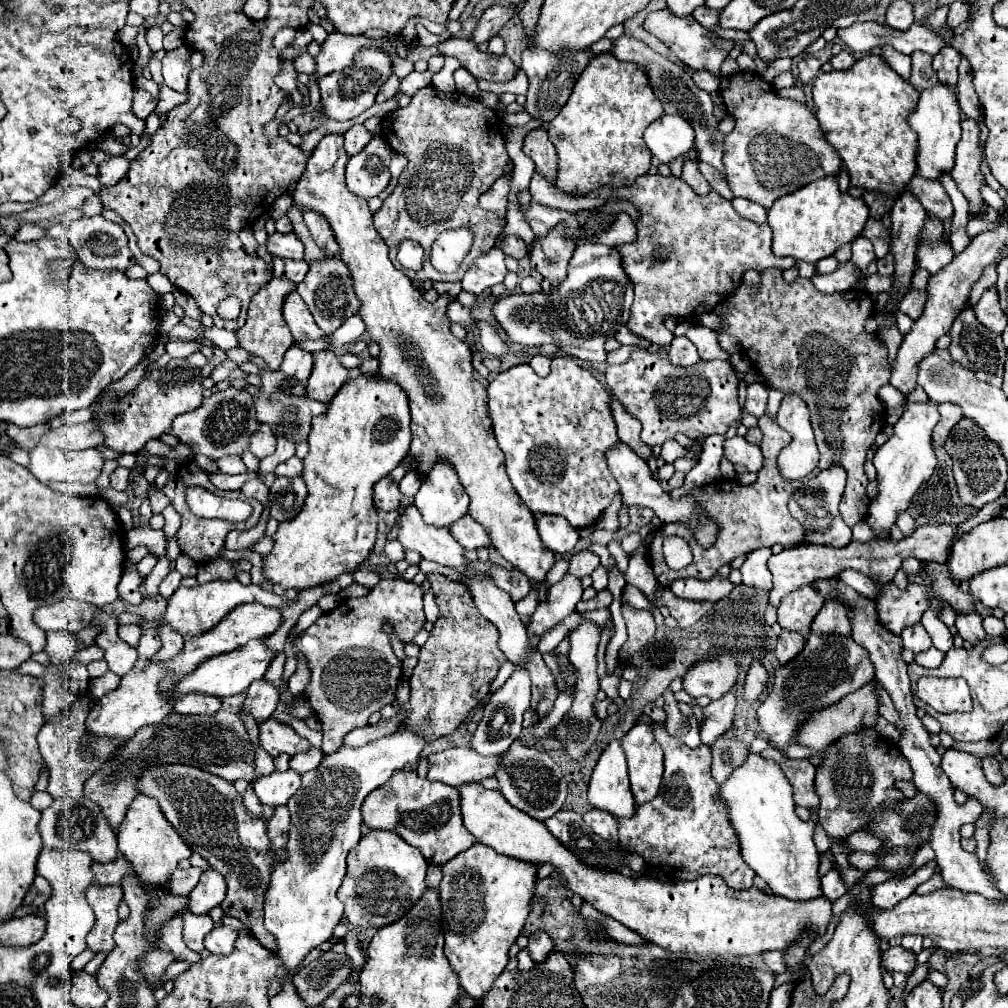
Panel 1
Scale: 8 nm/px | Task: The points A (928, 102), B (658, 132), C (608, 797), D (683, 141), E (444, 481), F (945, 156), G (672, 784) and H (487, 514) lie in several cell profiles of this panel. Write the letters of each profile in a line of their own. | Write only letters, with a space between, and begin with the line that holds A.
A F
B D
C
E
G
H

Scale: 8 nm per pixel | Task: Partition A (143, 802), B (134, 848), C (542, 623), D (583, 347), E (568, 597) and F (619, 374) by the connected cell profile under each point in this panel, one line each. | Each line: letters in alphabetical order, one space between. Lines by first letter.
A B
C E
D
F

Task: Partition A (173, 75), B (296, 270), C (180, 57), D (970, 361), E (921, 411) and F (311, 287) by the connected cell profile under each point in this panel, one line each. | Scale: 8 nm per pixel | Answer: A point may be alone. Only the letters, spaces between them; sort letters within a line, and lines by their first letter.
A C
B
D
E
F

